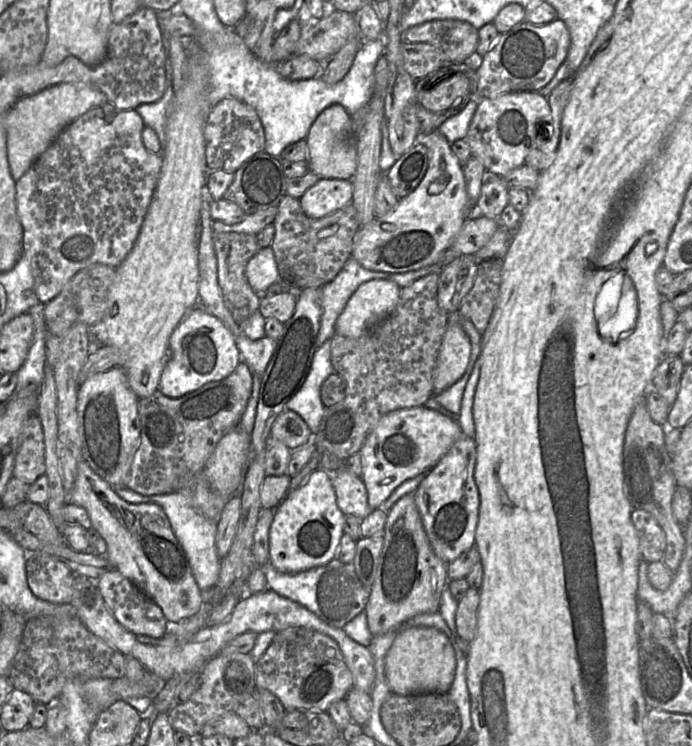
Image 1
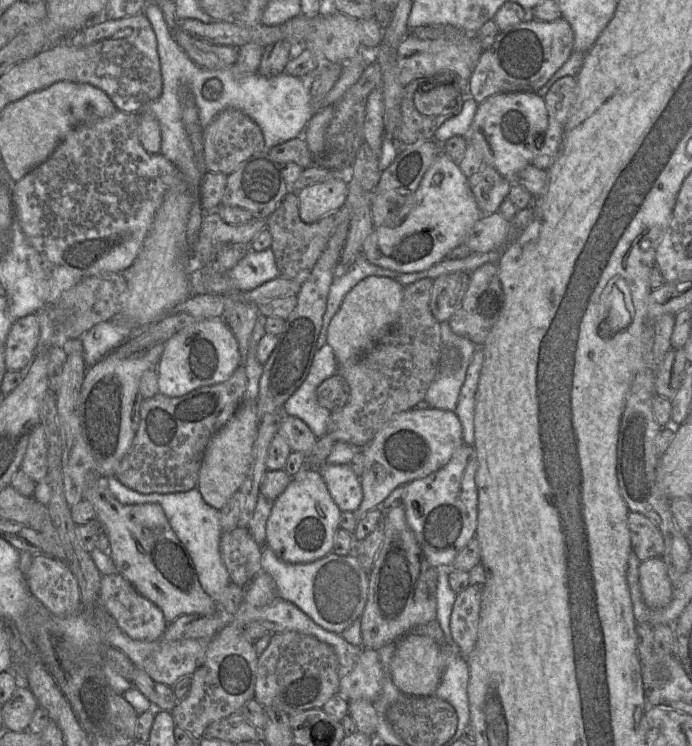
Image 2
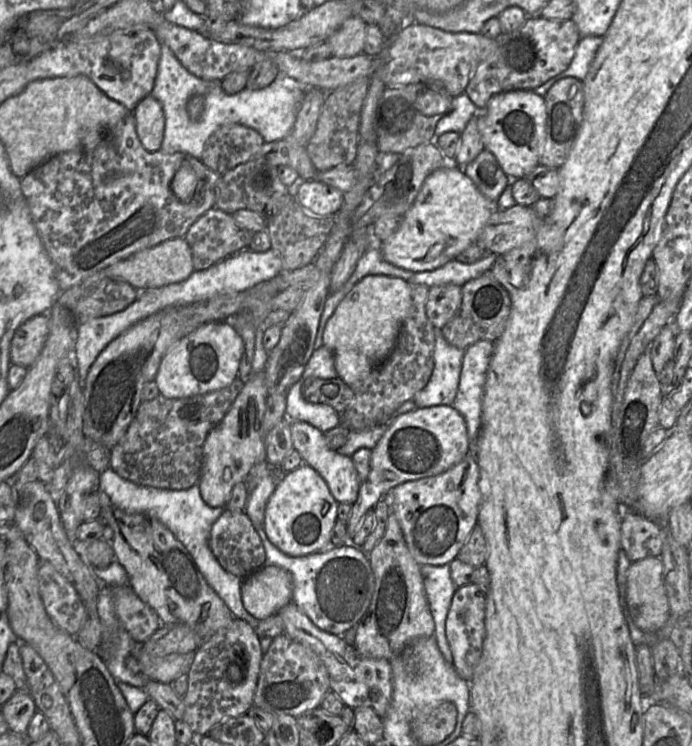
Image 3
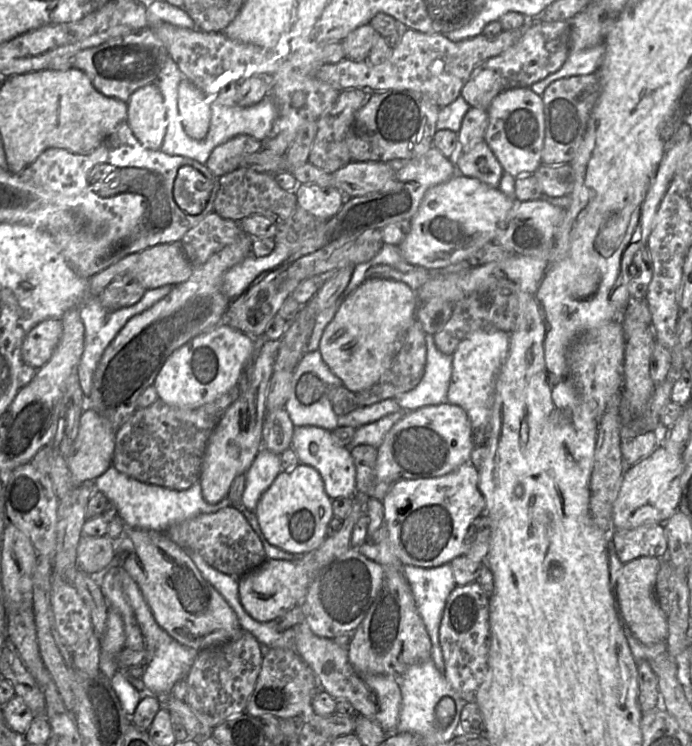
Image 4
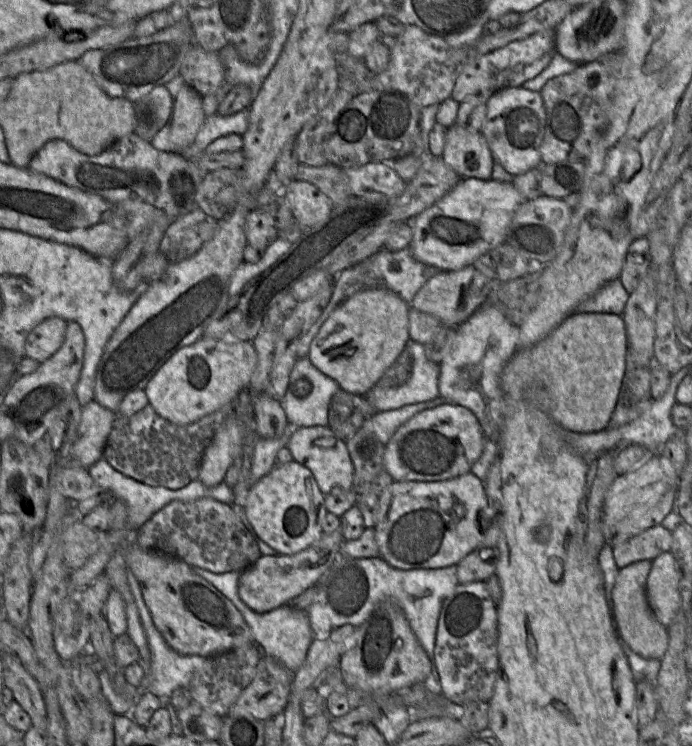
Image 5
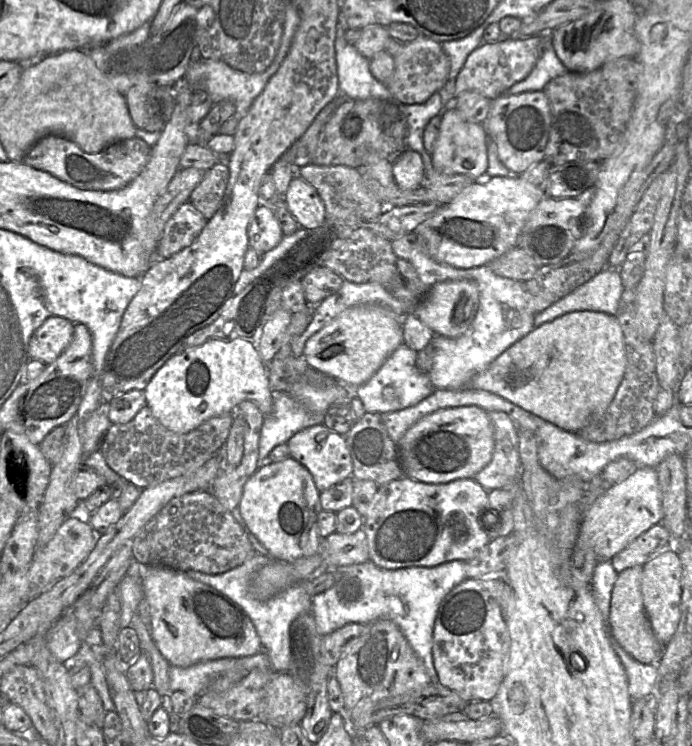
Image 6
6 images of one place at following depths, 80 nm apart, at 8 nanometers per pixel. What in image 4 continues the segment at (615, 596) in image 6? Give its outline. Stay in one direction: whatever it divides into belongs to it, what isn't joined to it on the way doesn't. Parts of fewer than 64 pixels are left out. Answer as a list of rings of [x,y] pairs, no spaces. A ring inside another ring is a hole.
[[[640,557],[622,568],[617,581],[617,596],[620,614],[632,633],[641,644],[652,646],[665,642],[668,634],[667,615],[660,608],[655,596],[655,582],[661,559]]]

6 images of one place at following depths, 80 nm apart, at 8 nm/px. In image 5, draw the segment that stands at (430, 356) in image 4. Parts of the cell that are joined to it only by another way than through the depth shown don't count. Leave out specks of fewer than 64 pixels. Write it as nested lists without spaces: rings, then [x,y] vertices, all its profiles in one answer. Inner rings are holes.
[[[408,340],[405,348],[413,360],[412,373],[408,381],[401,386],[390,388],[374,385],[365,395],[366,400],[377,412],[427,402],[439,397],[439,364],[426,358],[424,344]]]

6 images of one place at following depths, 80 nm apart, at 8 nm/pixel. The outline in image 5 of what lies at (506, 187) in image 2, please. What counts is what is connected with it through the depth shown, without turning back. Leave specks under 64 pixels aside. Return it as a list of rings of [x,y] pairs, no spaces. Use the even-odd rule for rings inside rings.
[[[457,123],[449,127],[441,158],[461,178],[491,179],[494,158],[481,131],[467,130]]]

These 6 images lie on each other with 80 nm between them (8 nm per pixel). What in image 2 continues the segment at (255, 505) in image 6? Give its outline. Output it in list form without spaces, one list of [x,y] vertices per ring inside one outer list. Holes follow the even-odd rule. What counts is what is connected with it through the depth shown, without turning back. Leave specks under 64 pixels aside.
[[[304,468],[295,476],[285,490],[273,501],[271,513],[266,523],[266,544],[279,559],[291,564],[309,563],[332,552],[334,538],[340,528],[340,512],[317,469]]]

